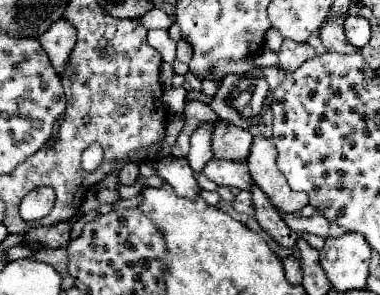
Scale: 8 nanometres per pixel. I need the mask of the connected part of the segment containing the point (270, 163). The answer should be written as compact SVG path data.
M253 138L247 164L253 182L267 194L267 198L279 212L295 214L309 204L309 196L305 192L291 190L285 176L277 170L277 148L271 138Z

